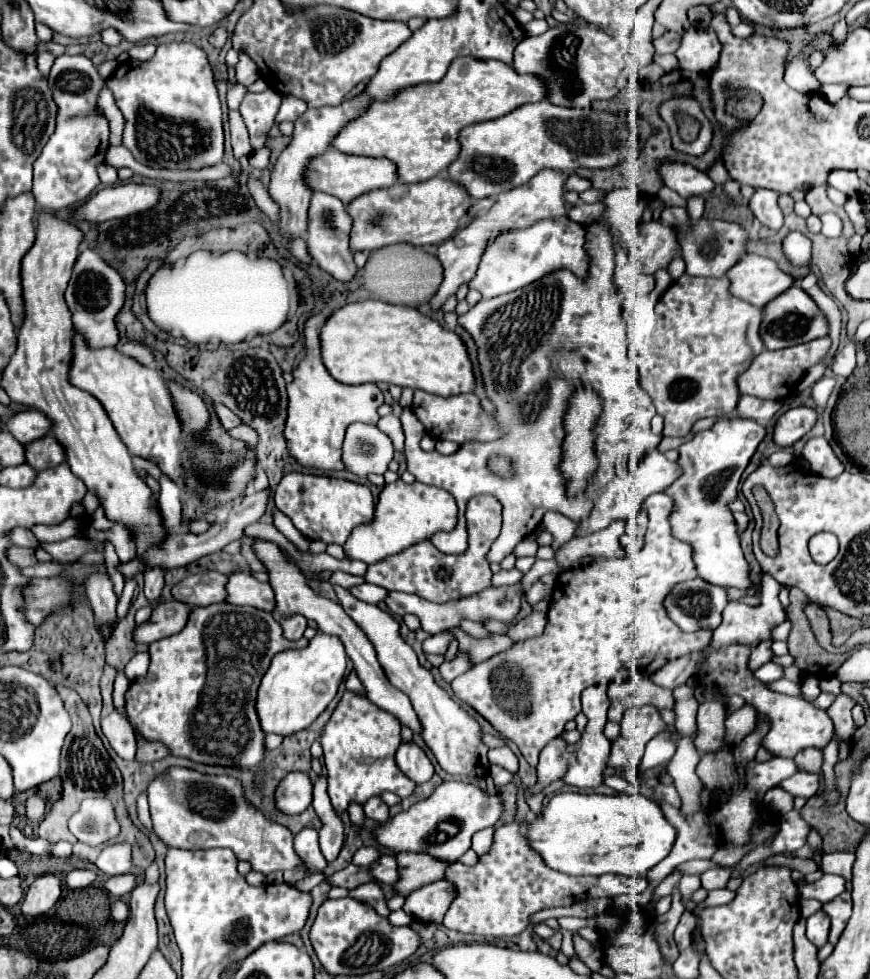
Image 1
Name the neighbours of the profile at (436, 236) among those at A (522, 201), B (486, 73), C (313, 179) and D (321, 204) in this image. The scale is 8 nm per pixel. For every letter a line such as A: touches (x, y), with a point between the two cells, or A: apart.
A: touches (449, 237)
B: touches (420, 181)
C: touches (372, 190)
D: touches (350, 230)

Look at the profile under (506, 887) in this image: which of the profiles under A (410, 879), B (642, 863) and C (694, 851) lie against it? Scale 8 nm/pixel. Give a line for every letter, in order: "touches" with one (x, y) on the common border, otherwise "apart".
A: touches (447, 869)
B: touches (574, 873)
C: touches (644, 890)

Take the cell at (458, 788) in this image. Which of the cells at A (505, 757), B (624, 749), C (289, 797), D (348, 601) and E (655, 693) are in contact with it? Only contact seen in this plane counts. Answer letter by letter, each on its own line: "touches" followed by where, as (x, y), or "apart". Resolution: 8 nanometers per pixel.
A: apart
B: apart
C: apart
D: touches (465, 780)
E: apart

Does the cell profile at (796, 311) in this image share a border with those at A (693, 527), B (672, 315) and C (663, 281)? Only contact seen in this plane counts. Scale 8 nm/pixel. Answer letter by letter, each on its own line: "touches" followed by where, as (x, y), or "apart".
A: apart
B: touches (759, 329)
C: apart

